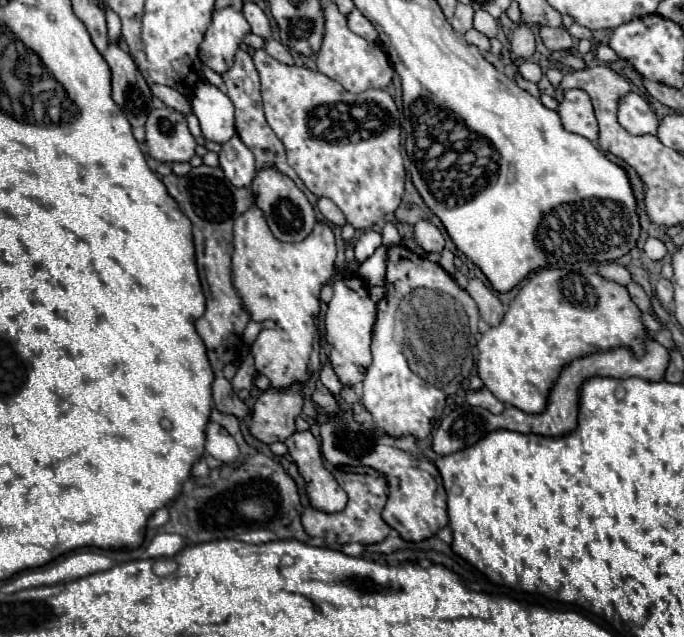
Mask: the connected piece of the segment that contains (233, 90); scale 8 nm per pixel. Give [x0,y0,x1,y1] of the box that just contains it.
[223,50,317,206]

